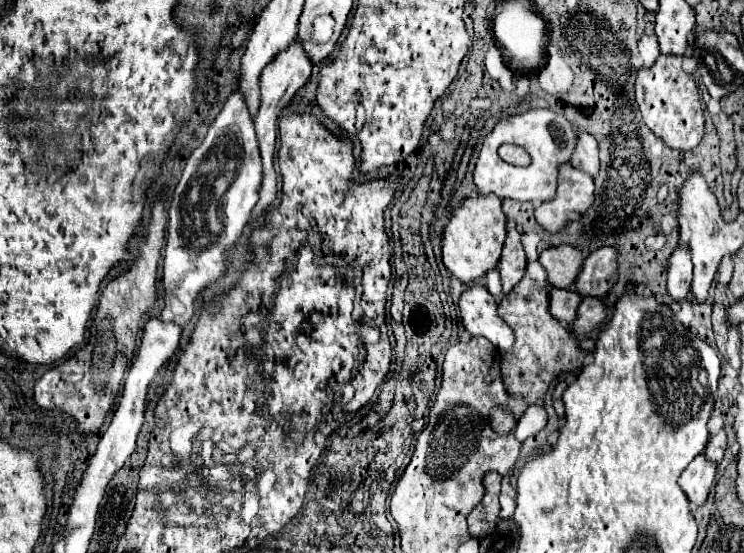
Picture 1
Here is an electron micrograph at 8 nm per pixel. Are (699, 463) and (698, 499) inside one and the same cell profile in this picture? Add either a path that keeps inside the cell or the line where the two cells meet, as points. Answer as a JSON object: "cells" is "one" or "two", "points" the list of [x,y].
{"cells":"one","points":[[697,481]]}

